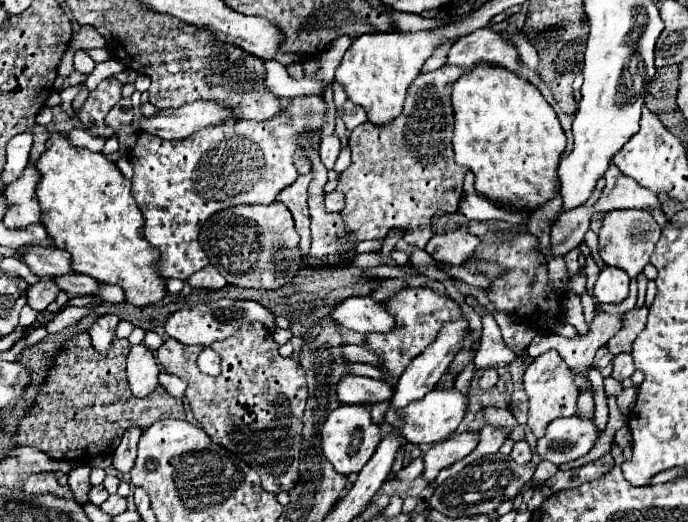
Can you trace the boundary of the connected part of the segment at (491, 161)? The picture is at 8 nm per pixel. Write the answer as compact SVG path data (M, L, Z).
M476 65L452 85L452 107L452 141L456 163L468 167L474 173L474 187L482 197L494 201L496 205L508 205L514 209L538 209L556 195L560 185L556 169L560 155L566 149L566 135L554 109L530 81L502 67Z

